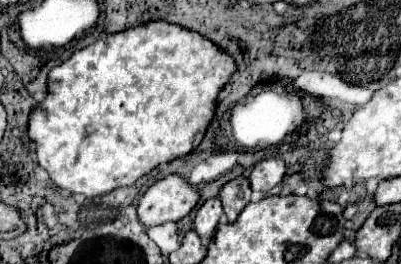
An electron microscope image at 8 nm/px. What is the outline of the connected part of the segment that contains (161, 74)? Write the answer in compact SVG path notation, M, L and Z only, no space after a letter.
M149 22L149 24L143 24L143 26L127 28L123 32L101 36L97 42L89 44L87 48L73 52L71 58L67 58L61 66L53 68L49 72L49 84L47 84L49 94L29 116L29 138L37 144L37 162L39 162L41 168L47 170L47 174L51 176L51 180L55 182L57 188L69 190L73 194L83 194L87 198L107 194L107 192L111 192L115 188L121 188L121 186L131 186L141 176L149 174L153 168L157 168L159 164L171 162L171 160L181 158L181 156L187 156L189 152L193 152L201 144L209 124L215 118L215 110L217 110L217 104L219 104L219 92L225 88L229 78L235 74L235 70L237 70L237 62L229 52L219 48L209 38L205 38L205 36L193 32L193 30L181 28L177 24Z

